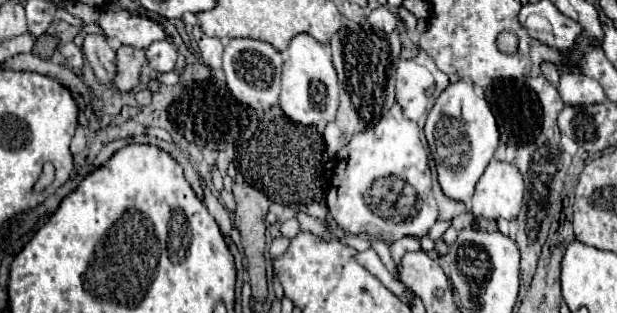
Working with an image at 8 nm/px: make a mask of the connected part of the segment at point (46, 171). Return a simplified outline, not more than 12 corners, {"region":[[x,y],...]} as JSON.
{"region":[[45,163],[34,186],[43,191],[54,181],[54,166]]}

